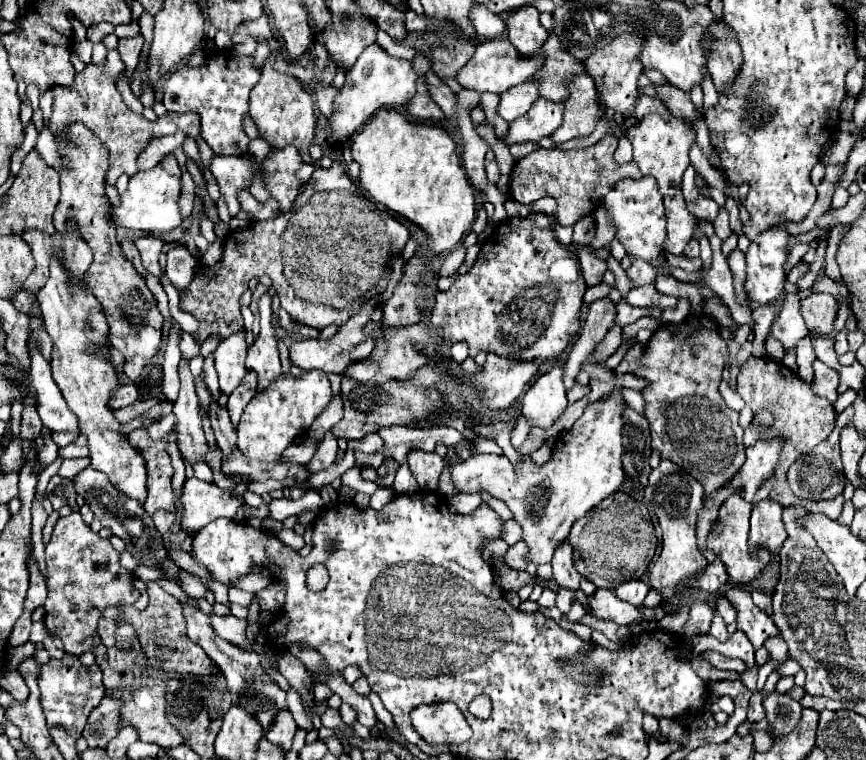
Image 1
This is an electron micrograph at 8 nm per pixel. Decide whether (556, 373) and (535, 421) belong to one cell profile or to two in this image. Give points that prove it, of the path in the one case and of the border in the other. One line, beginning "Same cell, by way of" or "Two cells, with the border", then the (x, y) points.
Same cell, by way of (552, 400)

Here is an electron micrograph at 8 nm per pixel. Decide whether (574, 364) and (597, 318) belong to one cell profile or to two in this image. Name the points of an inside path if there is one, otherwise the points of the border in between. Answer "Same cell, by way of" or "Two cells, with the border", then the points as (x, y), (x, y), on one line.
Same cell, by way of (587, 340)

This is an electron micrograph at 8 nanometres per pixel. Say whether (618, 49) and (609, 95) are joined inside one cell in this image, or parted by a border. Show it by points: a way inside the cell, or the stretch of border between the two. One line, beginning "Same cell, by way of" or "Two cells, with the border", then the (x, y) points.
Same cell, by way of (613, 72)

